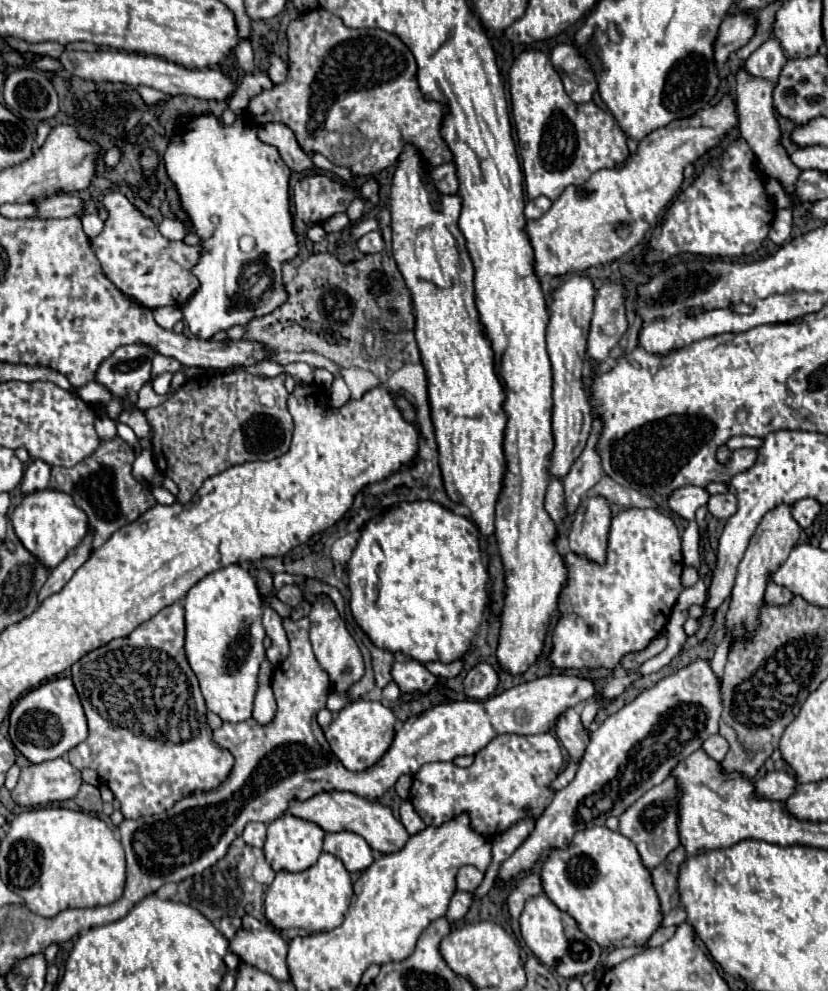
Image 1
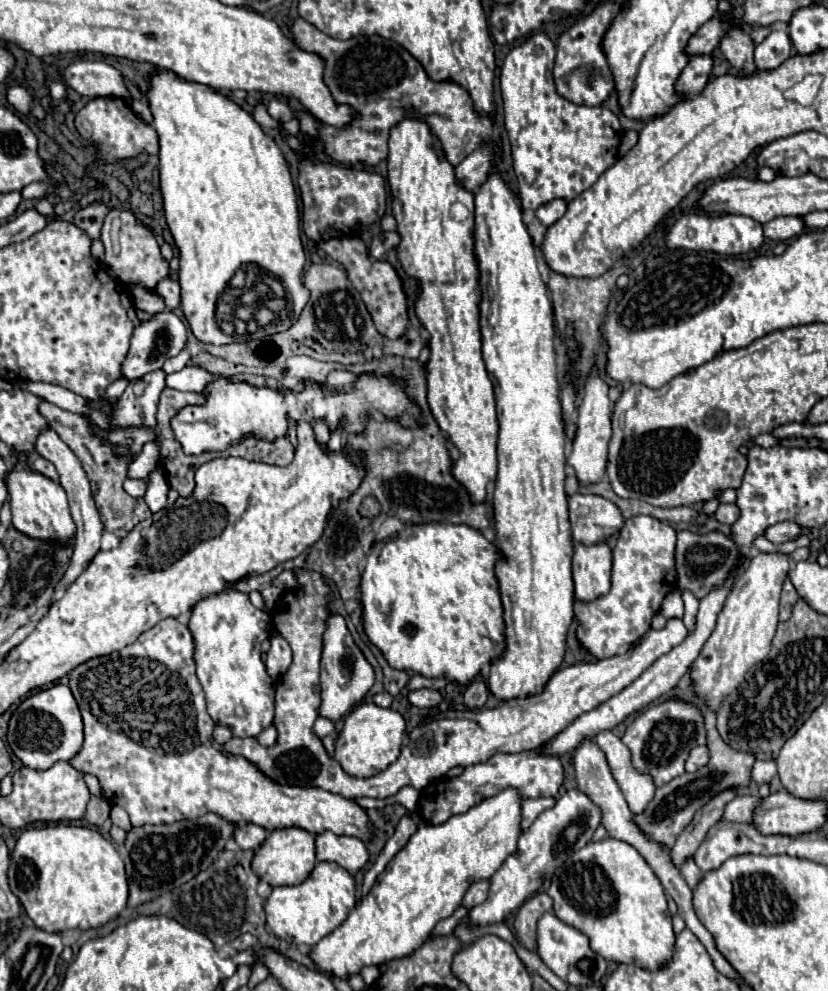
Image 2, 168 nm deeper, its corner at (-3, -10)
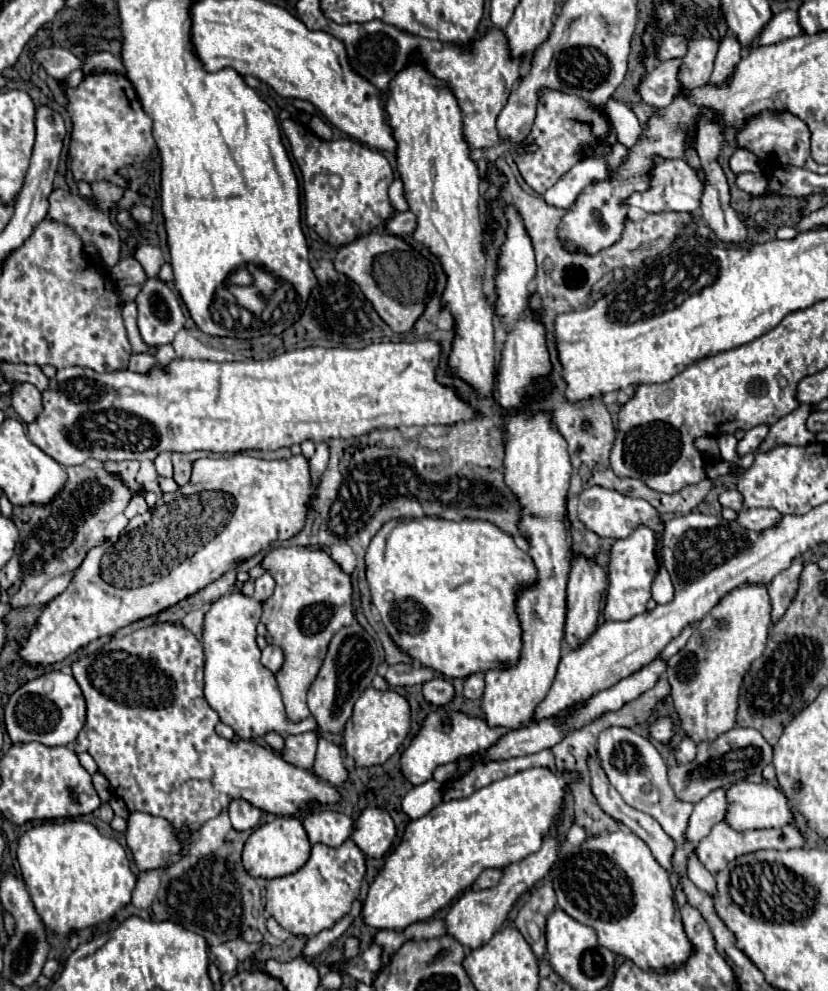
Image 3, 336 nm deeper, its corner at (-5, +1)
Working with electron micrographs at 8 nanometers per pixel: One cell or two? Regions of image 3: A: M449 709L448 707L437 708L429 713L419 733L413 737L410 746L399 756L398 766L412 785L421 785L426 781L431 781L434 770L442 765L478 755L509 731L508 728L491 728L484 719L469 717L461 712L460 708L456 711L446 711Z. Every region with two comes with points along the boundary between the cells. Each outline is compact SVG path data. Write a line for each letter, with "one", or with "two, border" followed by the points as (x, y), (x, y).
A: one

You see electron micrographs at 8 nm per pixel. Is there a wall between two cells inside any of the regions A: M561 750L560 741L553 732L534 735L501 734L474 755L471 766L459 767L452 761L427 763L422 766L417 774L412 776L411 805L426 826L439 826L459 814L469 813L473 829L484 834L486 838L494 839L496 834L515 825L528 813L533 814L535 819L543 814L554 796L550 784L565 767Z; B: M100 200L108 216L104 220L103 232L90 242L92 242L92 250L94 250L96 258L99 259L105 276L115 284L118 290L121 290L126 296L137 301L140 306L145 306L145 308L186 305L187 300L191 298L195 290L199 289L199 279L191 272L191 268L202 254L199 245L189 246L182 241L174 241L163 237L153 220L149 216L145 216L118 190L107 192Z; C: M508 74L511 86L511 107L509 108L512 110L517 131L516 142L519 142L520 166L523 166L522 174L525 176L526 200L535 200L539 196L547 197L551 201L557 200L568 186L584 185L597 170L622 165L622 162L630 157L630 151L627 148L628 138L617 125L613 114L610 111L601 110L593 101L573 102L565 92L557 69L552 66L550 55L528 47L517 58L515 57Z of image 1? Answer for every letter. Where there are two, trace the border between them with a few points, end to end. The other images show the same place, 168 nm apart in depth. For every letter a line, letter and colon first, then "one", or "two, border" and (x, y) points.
A: one
B: one
C: one

